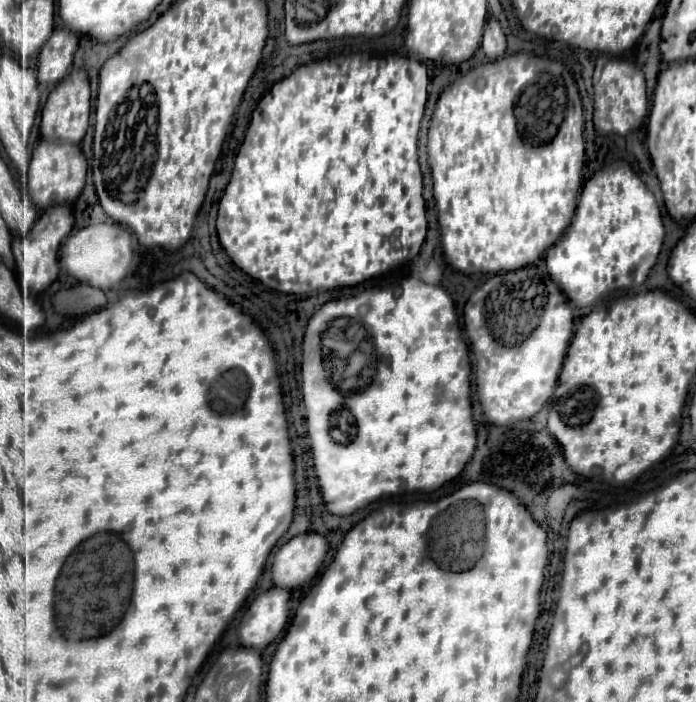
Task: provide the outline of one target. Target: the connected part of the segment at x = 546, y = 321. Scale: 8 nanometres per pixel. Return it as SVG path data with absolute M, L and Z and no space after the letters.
M544 279L548 285L548 305L544 305L544 317L530 337L518 347L506 347L492 337L484 337L484 329L466 329L472 333L472 349L476 349L476 385L484 415L494 425L506 425L534 417L544 403L554 395L558 373L574 331L572 305L552 279Z

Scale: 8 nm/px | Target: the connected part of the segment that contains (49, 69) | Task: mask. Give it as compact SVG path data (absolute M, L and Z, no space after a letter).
M56 29L40 49L38 81L42 85L54 87L70 71L76 49L78 49L78 35L72 31Z

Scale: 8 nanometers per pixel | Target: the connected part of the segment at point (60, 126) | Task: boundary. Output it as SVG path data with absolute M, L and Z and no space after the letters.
M72 69L64 81L60 81L48 95L48 101L42 109L42 125L40 133L42 137L56 139L56 141L72 141L80 143L90 119L90 81L86 71Z

